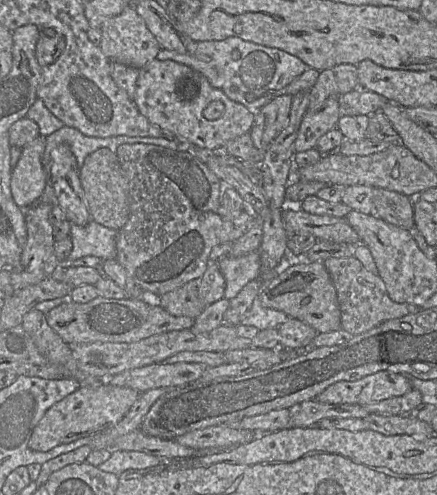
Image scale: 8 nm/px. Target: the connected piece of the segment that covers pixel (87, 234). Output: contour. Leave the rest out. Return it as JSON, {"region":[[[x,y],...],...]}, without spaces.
{"region":[[[93,219],[85,226],[70,224],[72,250],[68,261],[85,256],[95,256],[101,261],[116,257],[117,231],[107,228]]]}

